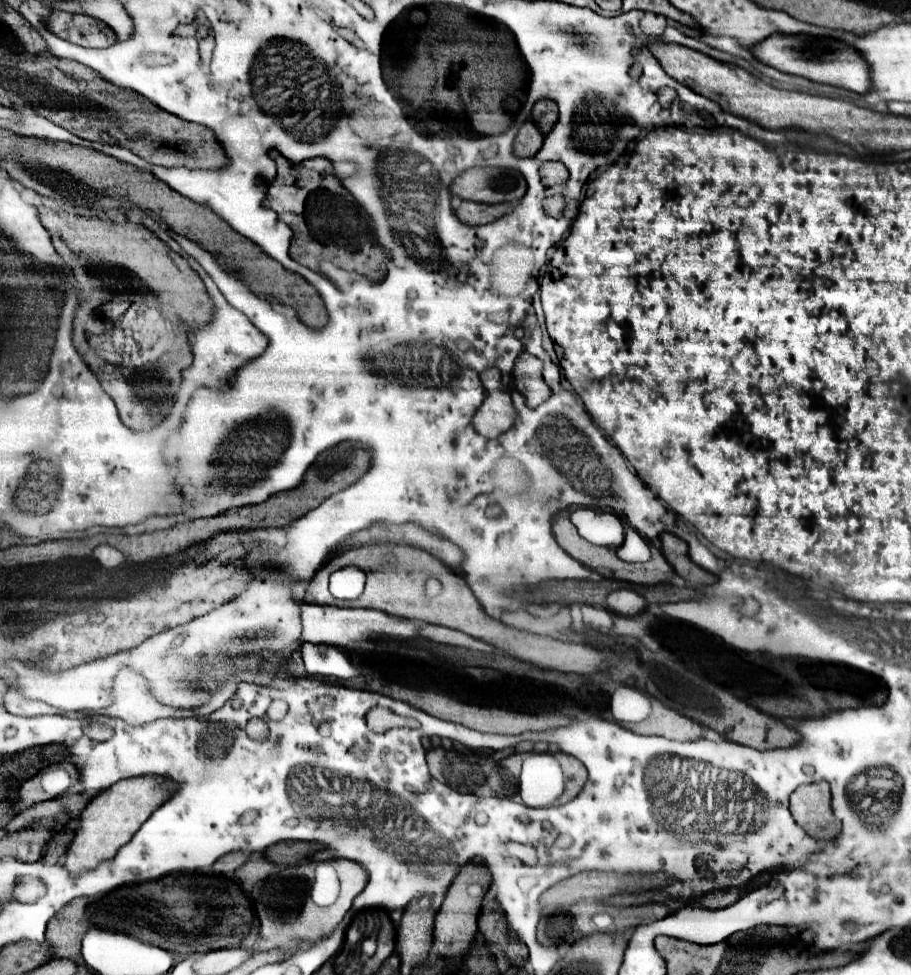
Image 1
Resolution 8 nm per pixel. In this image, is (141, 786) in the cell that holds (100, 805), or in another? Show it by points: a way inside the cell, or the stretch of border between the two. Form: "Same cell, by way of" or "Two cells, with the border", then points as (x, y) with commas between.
Same cell, by way of (121, 798)

